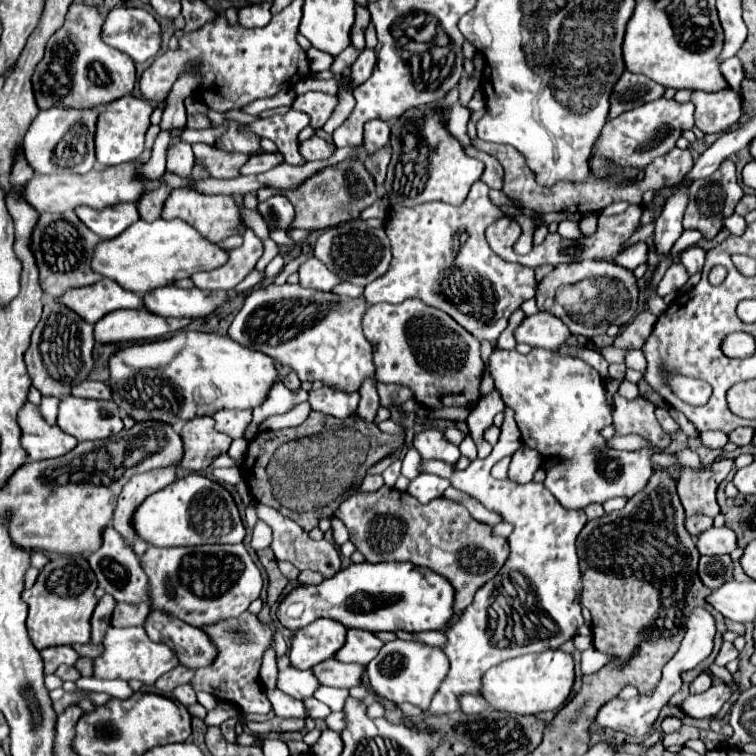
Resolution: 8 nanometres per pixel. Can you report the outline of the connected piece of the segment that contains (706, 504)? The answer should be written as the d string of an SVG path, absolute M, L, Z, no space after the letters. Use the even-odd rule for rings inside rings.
M732 459L714 461L712 465L702 467L700 471L682 467L682 473L678 477L678 495L686 515L702 513L708 517L716 517L720 513L716 489L728 477L732 467L734 467Z

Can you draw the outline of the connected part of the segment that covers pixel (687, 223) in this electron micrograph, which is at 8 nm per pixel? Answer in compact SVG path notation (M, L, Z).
M724 161L718 171L714 175L710 175L708 179L696 179L696 181L688 181L688 207L684 213L684 229L696 229L702 233L702 237L706 241L714 239L722 227L724 227L724 219L730 217L734 213L736 203L742 199L742 187L738 185L738 177L736 177L736 167L732 161Z

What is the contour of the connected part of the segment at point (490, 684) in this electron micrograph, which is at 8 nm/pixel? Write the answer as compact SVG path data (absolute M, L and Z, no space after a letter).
M556 649L514 657L488 669L482 677L480 697L496 711L512 715L536 715L542 711L558 709L568 699L572 683L574 683L574 661L568 653Z

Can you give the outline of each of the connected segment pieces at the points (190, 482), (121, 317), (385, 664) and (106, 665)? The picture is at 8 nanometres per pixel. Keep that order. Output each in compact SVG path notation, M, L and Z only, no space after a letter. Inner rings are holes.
M198 473L176 479L162 491L156 491L152 497L148 497L136 511L134 527L138 537L154 547L242 543L246 537L244 523L230 491Z
M120 309L104 315L94 325L94 339L100 345L122 341L154 341L190 325L186 317L160 317L144 309Z
M396 639L396 641L386 643L384 649L380 649L380 655L376 655L372 663L368 663L366 671L368 671L370 685L378 695L390 699L396 705L408 701L420 707L422 711L426 711L434 695L438 693L438 687L444 675L448 673L448 659L438 647L428 647L414 641Z
M110 627L106 637L104 637L104 655L100 655L98 659L94 659L94 667L96 667L96 675L98 679L120 679L120 677L132 677L132 679L140 679L146 685L154 685L154 681L168 673L170 669L174 669L178 665L178 659L174 655L172 649L168 649L166 645L154 643L144 627L126 627L126 629L118 629L118 627Z

